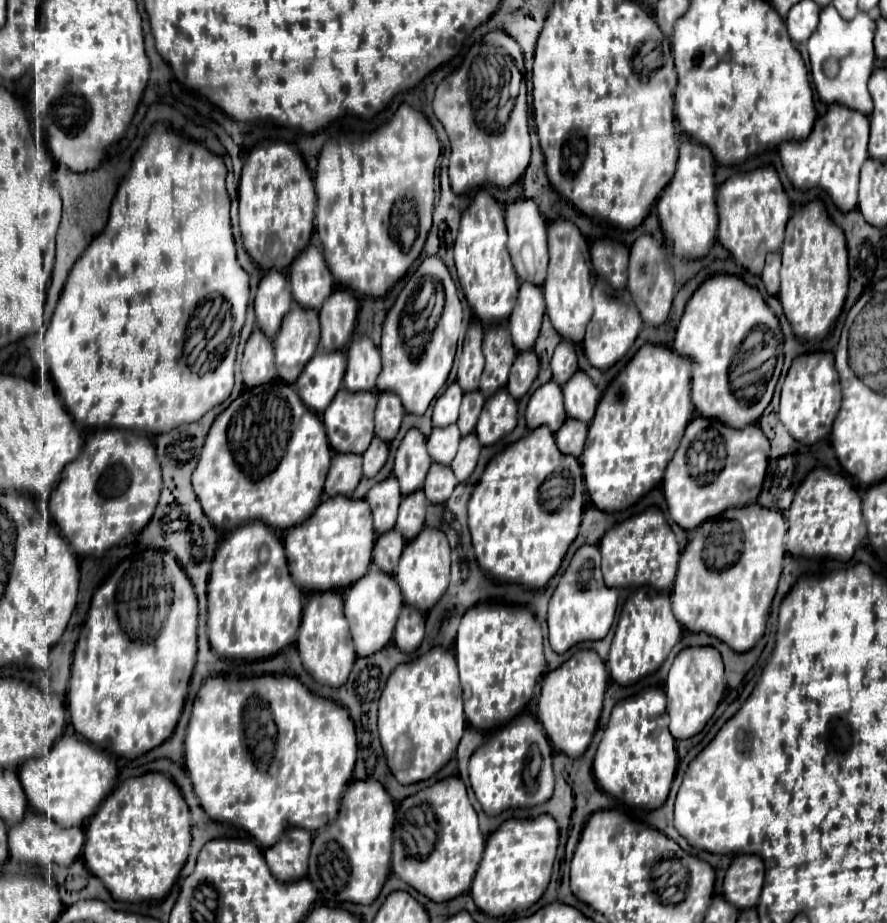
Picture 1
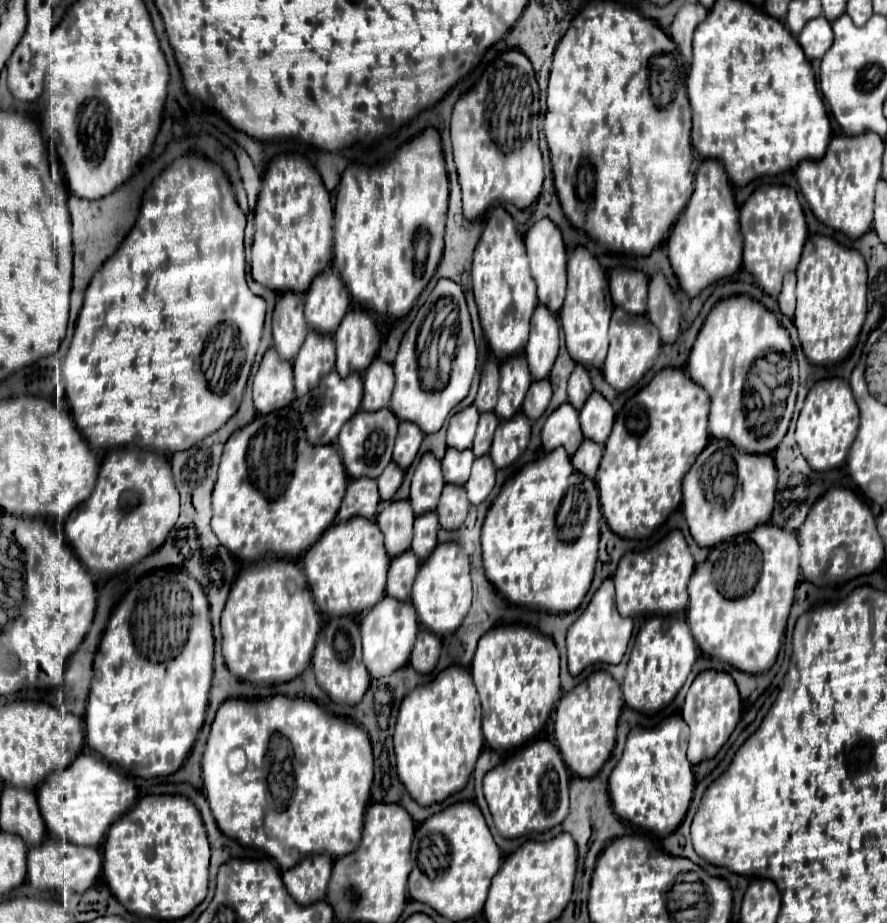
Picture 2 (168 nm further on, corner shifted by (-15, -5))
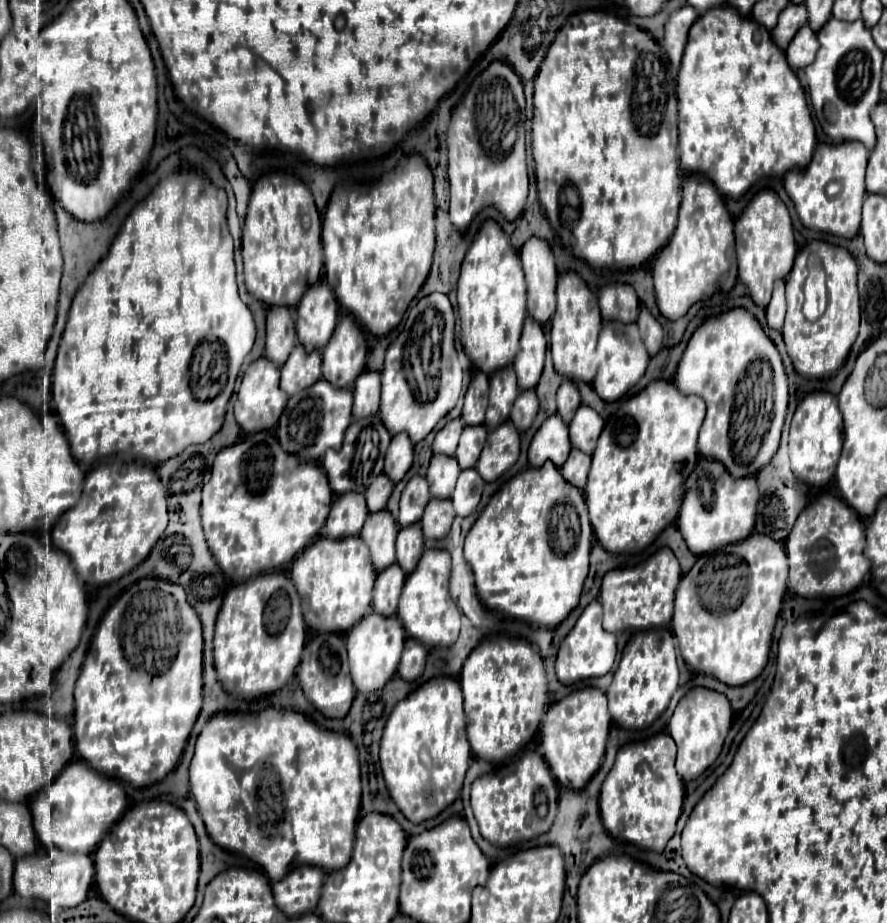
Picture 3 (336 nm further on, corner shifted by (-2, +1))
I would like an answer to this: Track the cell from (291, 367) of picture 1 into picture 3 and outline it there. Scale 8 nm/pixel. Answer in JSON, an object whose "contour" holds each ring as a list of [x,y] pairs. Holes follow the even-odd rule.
{"contour":[[[294,348],[294,352],[290,354],[290,360],[280,368],[282,372],[280,388],[288,396],[294,396],[310,388],[312,384],[316,384],[322,378],[320,366],[322,366],[320,352],[314,352],[314,356],[306,356],[302,348]]]}

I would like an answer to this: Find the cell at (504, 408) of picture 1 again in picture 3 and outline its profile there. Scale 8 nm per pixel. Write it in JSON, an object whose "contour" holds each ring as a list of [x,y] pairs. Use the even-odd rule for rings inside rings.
{"contour":[[[508,420],[494,432],[488,432],[486,446],[476,464],[476,470],[484,482],[494,482],[510,466],[516,464],[518,454],[520,454],[520,434]]]}

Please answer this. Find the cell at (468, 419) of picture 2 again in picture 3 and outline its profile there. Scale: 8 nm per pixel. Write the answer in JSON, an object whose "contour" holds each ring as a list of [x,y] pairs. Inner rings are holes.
{"contour":[[[458,418],[458,420],[450,420],[450,422],[436,434],[436,438],[434,438],[434,444],[432,444],[434,454],[454,456],[462,428],[464,428],[464,424],[462,424],[460,418]]]}

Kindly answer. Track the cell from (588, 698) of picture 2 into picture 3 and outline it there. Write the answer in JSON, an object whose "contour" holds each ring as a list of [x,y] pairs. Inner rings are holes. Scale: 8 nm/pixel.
{"contour":[[[584,688],[572,692],[564,700],[550,706],[540,732],[542,754],[550,766],[552,776],[560,782],[560,786],[570,790],[582,790],[592,780],[606,752],[610,724],[612,720],[606,706],[606,694],[598,688]]]}

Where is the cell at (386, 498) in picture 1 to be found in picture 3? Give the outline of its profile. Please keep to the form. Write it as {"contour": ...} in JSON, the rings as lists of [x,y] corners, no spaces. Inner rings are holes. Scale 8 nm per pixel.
{"contour":[[[388,510],[368,516],[368,520],[360,532],[360,538],[370,548],[372,564],[374,564],[376,572],[384,570],[396,562],[396,548],[394,548],[396,534],[398,534],[398,528]]]}

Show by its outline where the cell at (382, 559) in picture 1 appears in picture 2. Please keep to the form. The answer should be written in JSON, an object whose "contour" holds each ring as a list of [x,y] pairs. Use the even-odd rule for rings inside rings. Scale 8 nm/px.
{"contour":[[[411,550],[395,556],[389,566],[387,594],[395,594],[395,598],[409,600],[417,570],[419,570],[419,558]]]}

